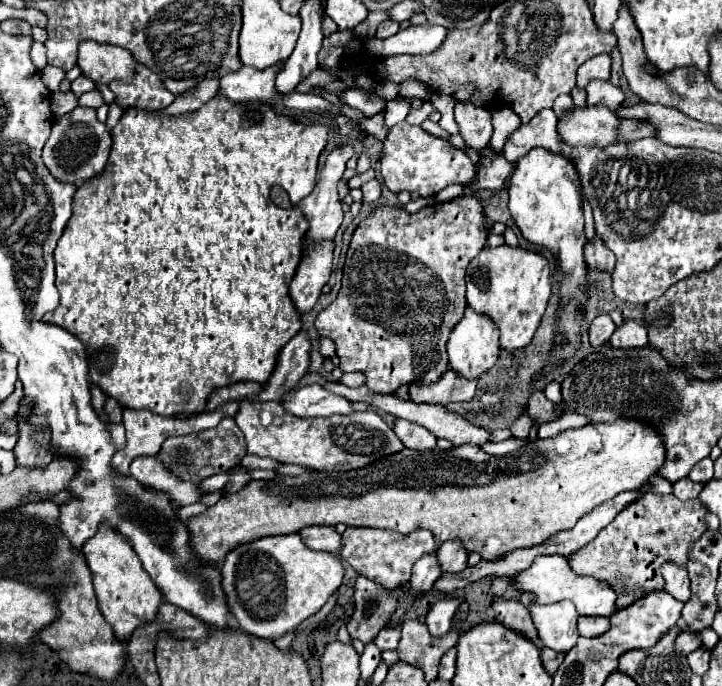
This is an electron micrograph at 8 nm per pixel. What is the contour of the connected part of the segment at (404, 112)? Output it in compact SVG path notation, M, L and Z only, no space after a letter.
M398 96L396 100L388 102L388 106L386 106L386 126L394 126L394 124L402 122L410 112L410 104L412 104L412 98L406 98L406 96Z

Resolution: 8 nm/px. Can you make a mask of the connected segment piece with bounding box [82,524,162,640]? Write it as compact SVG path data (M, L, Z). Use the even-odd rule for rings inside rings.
M100 524L96 536L88 538L82 544L82 554L92 572L94 592L98 596L100 610L104 618L112 624L118 640L128 638L140 622L154 620L162 594L148 576L148 572L144 572L144 566L140 564L140 558L134 554L134 548L130 546L126 536L116 532L116 528Z

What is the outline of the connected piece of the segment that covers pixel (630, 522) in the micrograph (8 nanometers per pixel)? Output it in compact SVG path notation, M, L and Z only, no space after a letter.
M642 494L638 500L624 506L624 510L600 530L600 534L580 548L570 566L580 576L594 576L606 580L618 594L642 588L644 594L664 588L660 564L674 560L686 564L690 544L706 530L706 508L700 500L682 502L674 494Z

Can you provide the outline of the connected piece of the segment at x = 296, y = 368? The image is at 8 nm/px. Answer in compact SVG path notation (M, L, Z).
M298 332L280 352L276 360L276 368L266 384L266 388L254 398L256 402L266 402L266 400L280 400L282 392L294 388L300 378L308 372L308 362L310 362L310 340L304 332Z

